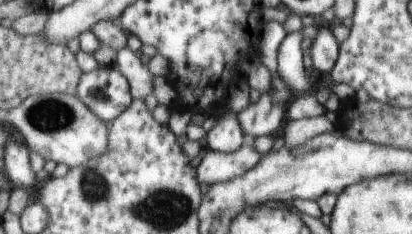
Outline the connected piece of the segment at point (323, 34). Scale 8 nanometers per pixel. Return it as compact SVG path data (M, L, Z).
M324 24L316 28L313 40L306 42L309 47L309 58L318 77L320 73L329 72L339 56L339 43L332 34L331 25Z

